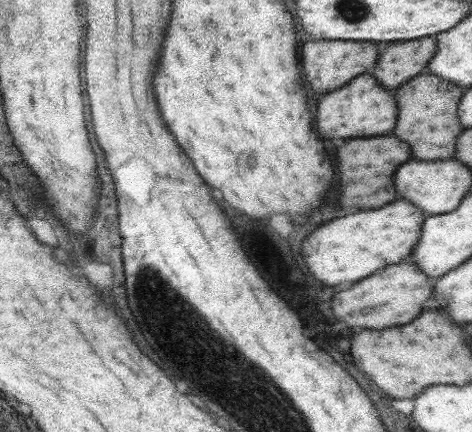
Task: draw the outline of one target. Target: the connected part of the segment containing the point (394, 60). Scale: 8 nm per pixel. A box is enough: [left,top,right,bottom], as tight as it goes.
[372,36,436,89]

